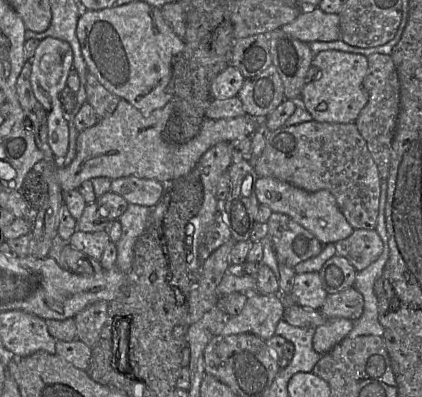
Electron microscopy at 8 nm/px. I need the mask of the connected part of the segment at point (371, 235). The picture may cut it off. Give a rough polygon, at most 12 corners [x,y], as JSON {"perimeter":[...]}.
{"perimeter":[[354,229],[334,244],[357,272],[376,261],[383,241],[375,229]]}

